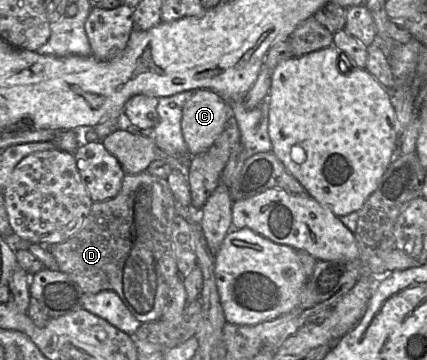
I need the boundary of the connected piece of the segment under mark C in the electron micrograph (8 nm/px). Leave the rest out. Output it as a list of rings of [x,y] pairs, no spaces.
[[[198,89],[183,107],[182,133],[189,155],[205,153],[220,137],[230,115],[228,102],[217,92]]]

